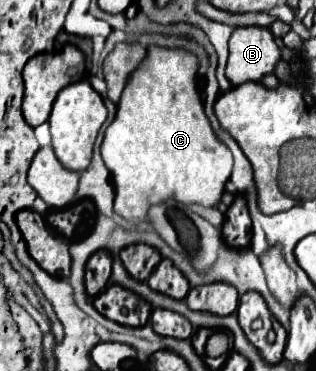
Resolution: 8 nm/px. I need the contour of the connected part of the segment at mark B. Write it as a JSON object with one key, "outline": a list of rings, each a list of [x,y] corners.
{"outline":[[[236,26],[230,40],[230,58],[226,66],[226,76],[234,86],[240,86],[248,80],[260,82],[264,74],[274,72],[276,62],[280,60],[280,48],[274,42],[274,34],[264,26]]]}

